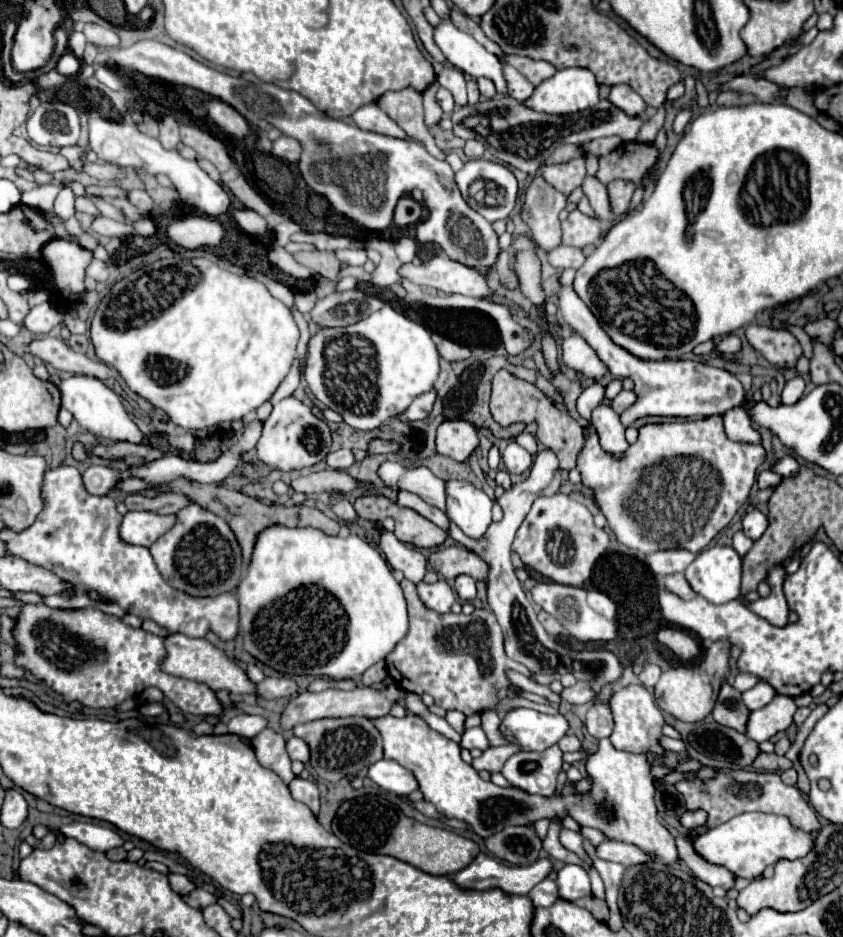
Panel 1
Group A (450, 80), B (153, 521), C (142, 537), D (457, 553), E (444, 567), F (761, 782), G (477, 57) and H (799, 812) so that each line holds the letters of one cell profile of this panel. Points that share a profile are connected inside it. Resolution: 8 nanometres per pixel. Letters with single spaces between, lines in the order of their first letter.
A
B C
D E
F H
G

